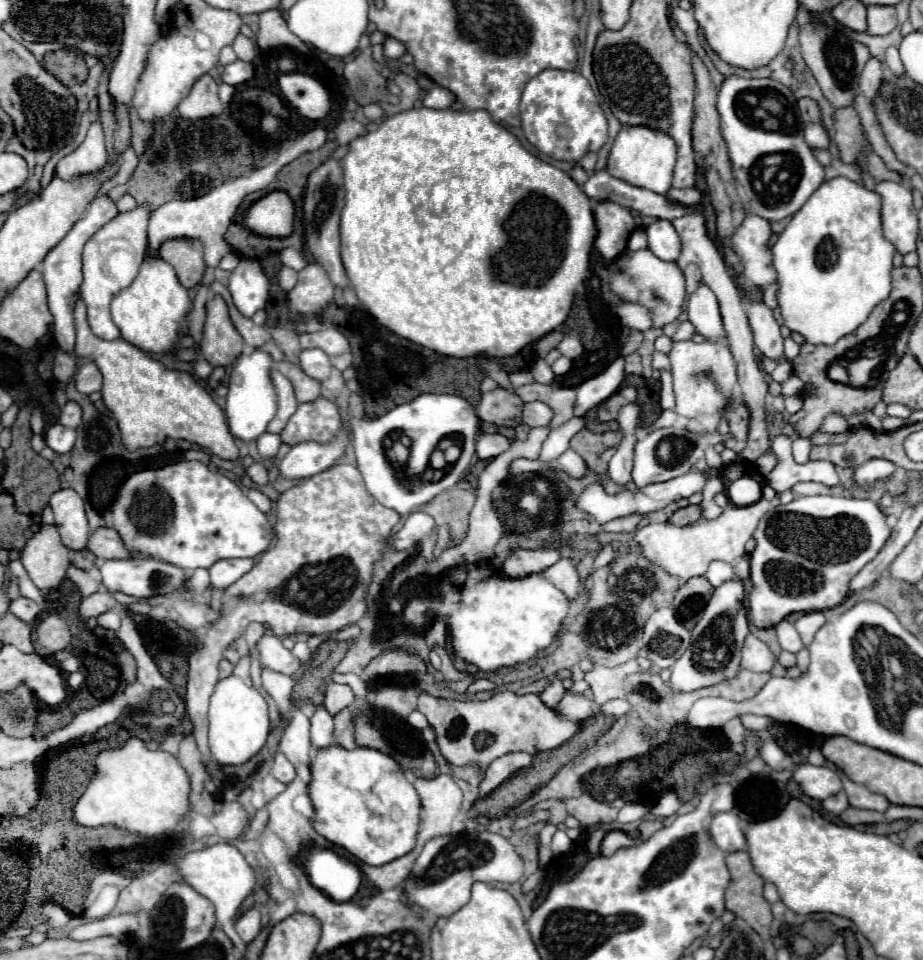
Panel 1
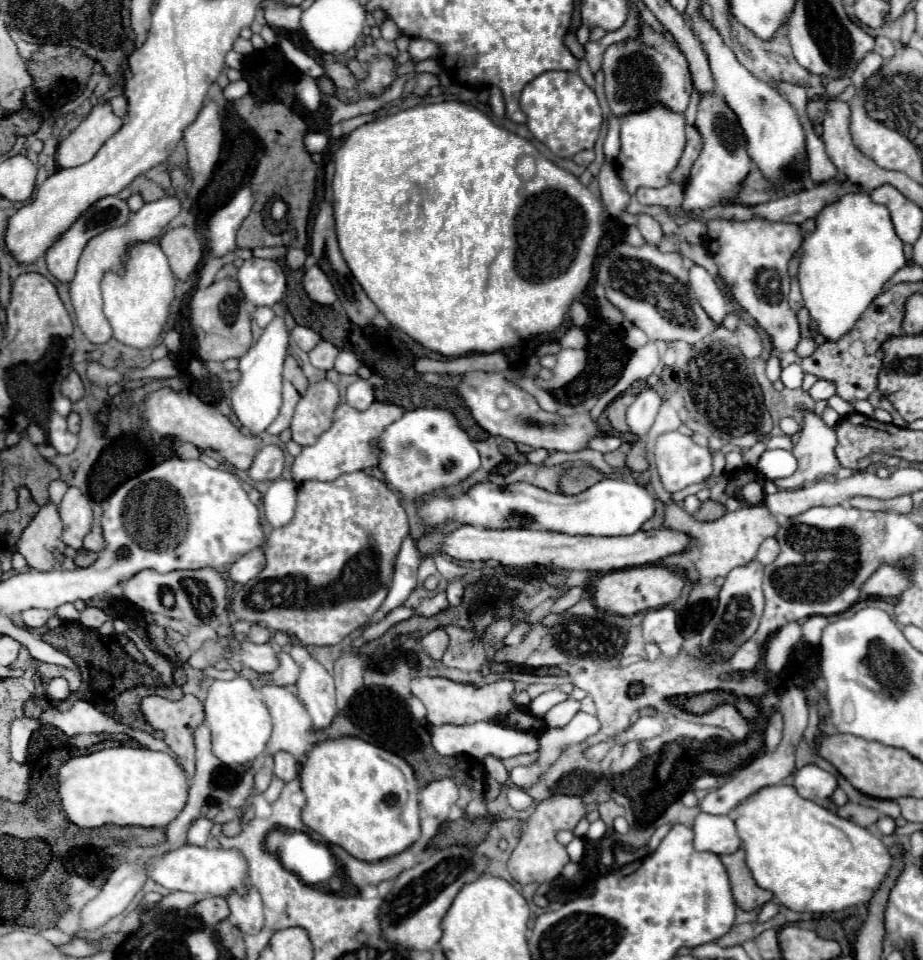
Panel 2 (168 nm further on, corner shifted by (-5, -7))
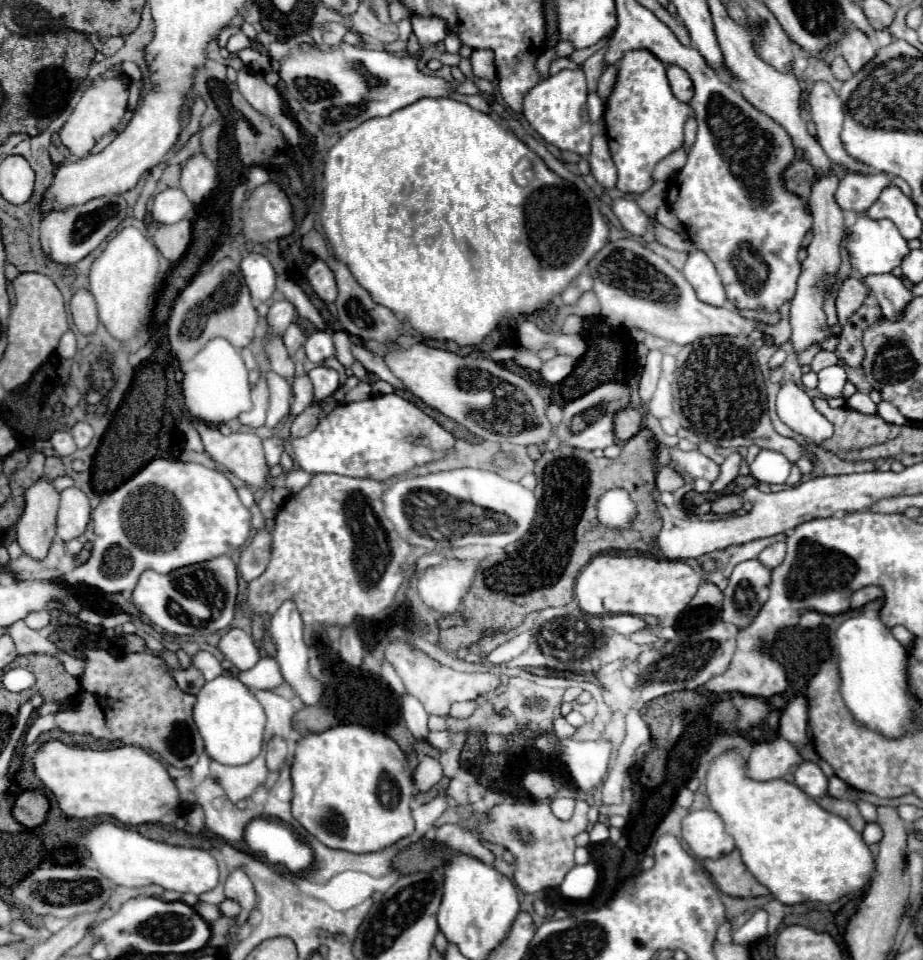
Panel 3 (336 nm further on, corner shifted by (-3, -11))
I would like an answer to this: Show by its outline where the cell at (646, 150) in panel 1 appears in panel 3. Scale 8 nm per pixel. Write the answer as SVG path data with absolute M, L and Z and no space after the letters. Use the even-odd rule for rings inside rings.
M633 50L625 52L625 56L617 62L617 80L613 86L613 92L609 94L609 100L605 102L605 126L607 126L607 142L613 156L613 162L619 172L617 188L623 194L643 194L653 184L653 168L659 160L675 152L683 146L683 126L687 118L693 118L693 108L689 108L687 102L681 102L673 96L673 90L669 86L665 64L653 56L649 50Z

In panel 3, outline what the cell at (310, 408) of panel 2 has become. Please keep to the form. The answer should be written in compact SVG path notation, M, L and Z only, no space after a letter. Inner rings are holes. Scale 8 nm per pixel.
M317 366L309 372L309 378L311 378L313 388L315 388L315 402L329 398L339 388L339 374L333 368Z

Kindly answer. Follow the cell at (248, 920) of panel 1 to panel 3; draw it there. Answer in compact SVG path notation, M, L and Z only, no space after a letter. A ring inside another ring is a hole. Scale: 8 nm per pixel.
M235 868L229 872L225 880L225 896L231 900L237 900L243 908L243 914L251 914L251 910L257 904L257 894L253 890L253 884L241 868Z

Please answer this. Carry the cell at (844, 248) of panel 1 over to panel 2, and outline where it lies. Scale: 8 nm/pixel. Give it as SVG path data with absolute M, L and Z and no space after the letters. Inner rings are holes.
M849 192L825 204L815 216L815 230L803 238L795 256L799 258L797 280L805 308L817 324L817 332L829 342L851 332L871 300L883 294L885 282L907 264L889 210L875 204L865 192Z

